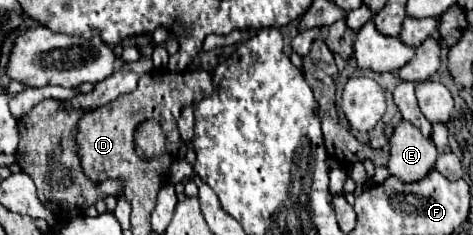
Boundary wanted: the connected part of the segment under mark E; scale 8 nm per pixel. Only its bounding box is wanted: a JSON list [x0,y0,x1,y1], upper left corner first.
[388,121,438,183]

